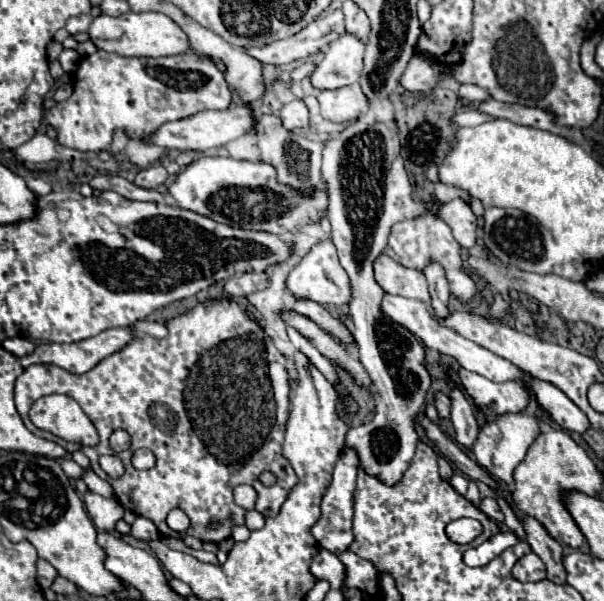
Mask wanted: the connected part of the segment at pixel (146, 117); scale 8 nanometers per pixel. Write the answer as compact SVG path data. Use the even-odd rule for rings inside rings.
M98 50L92 56L82 58L78 67L72 96L46 110L44 116L48 124L56 130L58 142L62 146L82 152L110 150L112 132L116 128L122 128L132 140L142 140L168 120L180 120L200 110L226 110L232 104L232 92L224 80L224 74L208 56L200 56L194 52L164 58L124 58Z

